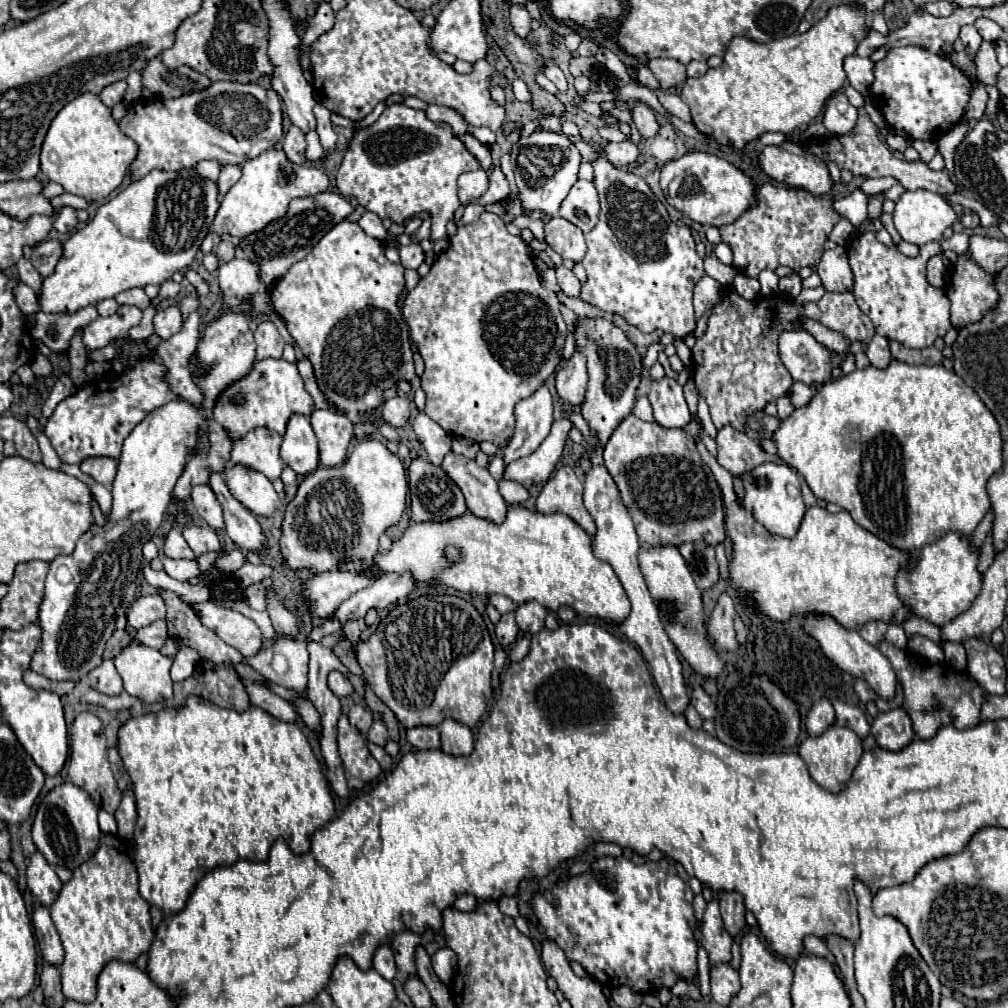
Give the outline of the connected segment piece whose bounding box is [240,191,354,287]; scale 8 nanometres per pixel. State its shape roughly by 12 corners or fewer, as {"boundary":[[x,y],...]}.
{"boundary":[[340,193],[294,199],[242,239],[270,287],[354,207]]}

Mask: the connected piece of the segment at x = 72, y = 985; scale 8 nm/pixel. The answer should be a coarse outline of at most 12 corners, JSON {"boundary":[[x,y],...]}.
{"boundary":[[106,833],[50,907],[66,999],[154,941],[130,847]]}

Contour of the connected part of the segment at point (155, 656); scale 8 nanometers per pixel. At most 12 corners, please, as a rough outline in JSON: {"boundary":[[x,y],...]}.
{"boundary":[[128,645],[114,659],[124,691],[146,701],[172,697],[172,659]]}

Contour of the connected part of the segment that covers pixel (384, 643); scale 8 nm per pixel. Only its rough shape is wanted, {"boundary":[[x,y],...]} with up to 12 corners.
{"boundary":[[472,603],[396,605],[356,659],[402,727],[474,727],[495,646]]}

